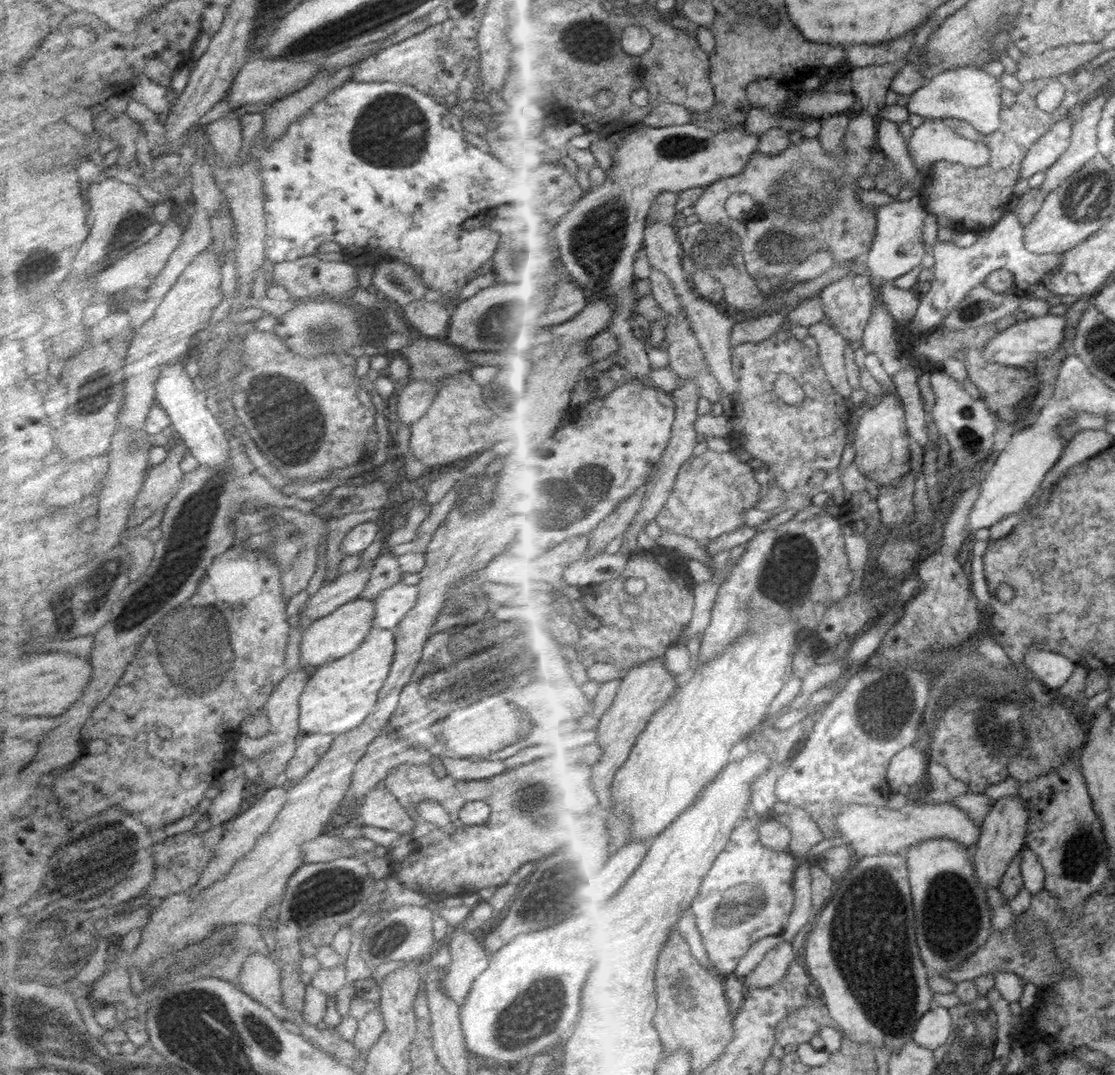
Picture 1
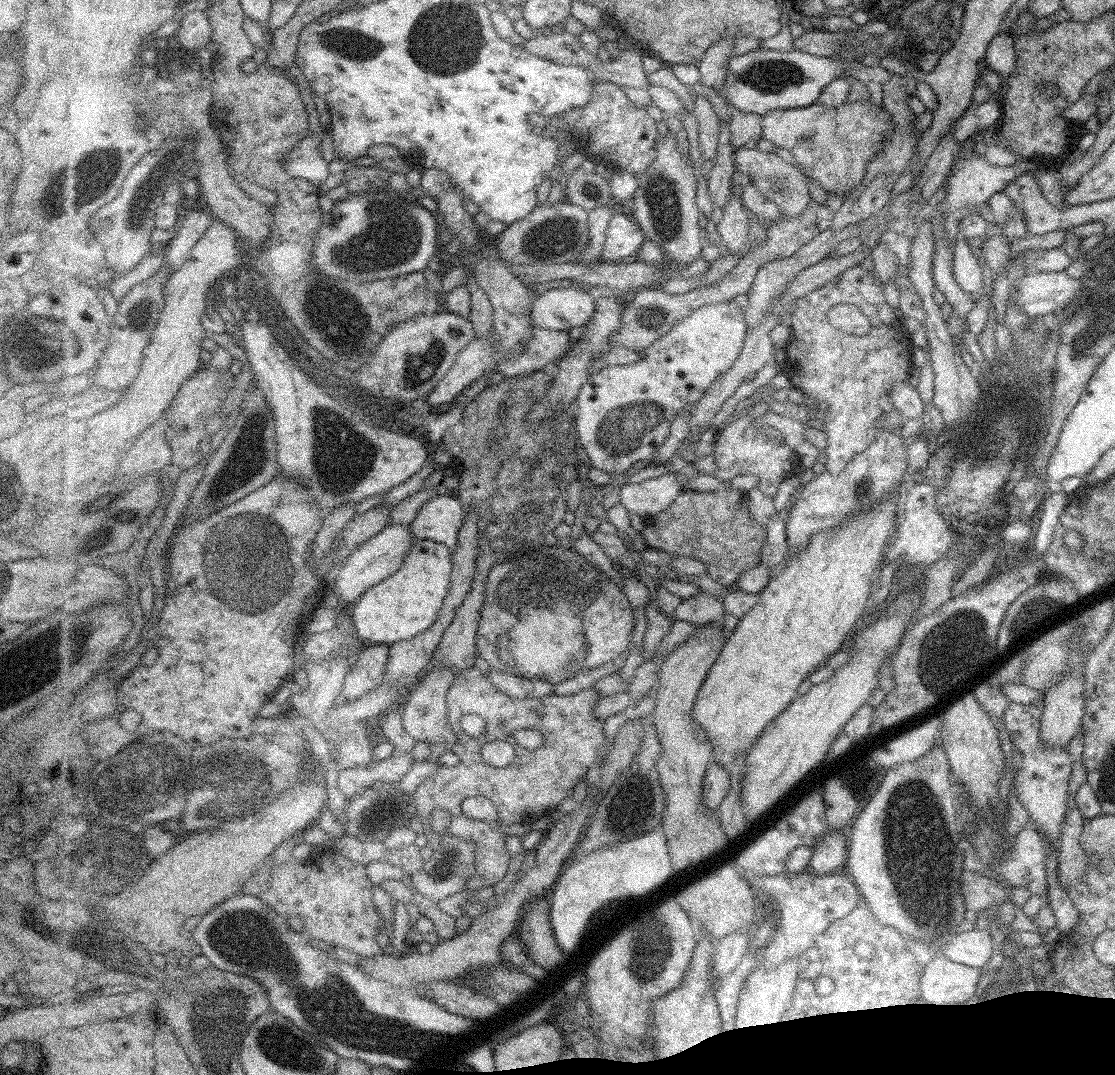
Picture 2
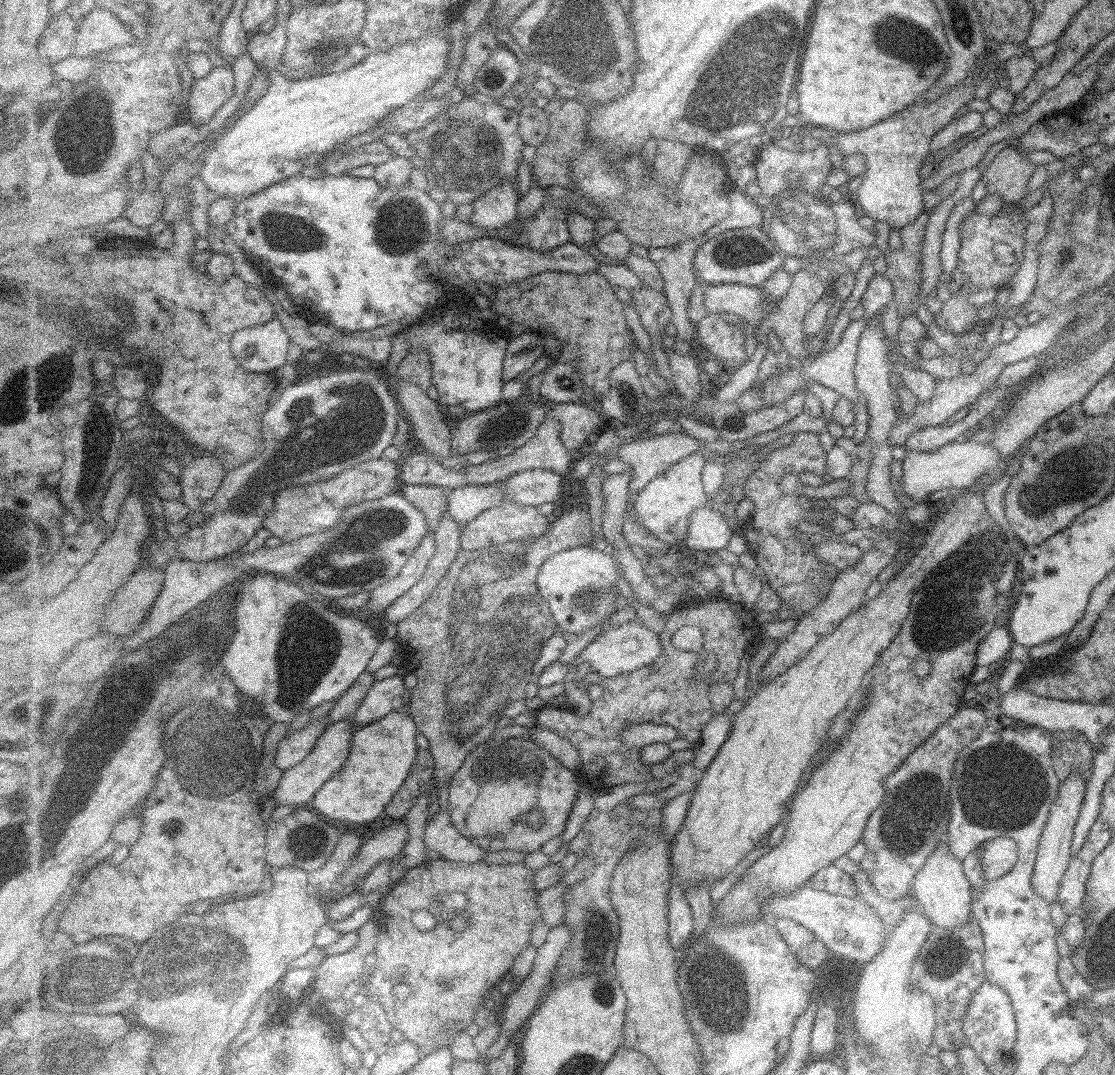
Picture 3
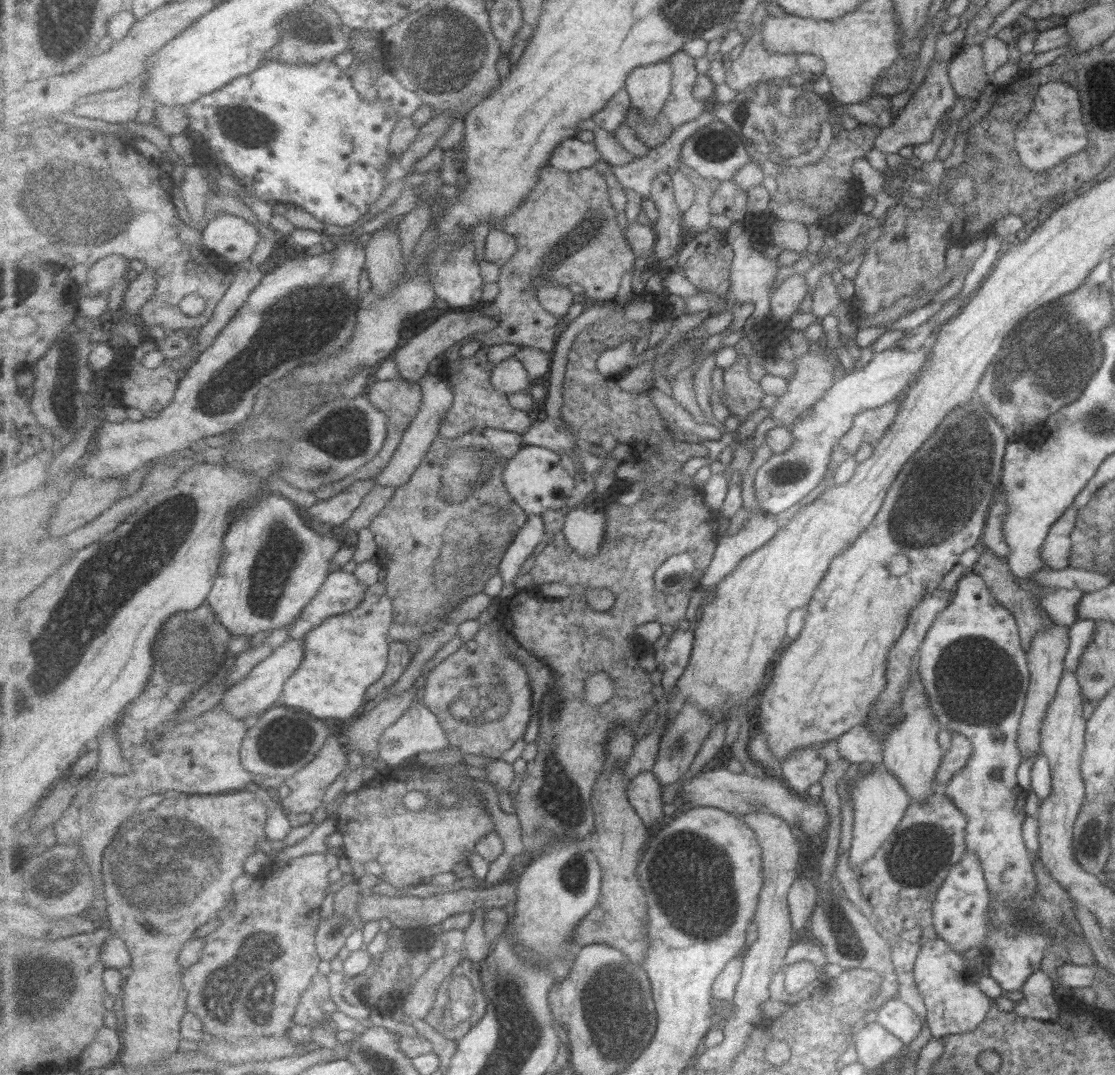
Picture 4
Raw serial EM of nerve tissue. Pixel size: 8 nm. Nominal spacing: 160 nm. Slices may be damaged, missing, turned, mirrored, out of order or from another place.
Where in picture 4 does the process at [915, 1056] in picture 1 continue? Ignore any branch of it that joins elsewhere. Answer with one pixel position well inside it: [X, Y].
[874, 1045]

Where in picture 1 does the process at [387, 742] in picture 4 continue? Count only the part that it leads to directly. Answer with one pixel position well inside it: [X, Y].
[462, 769]

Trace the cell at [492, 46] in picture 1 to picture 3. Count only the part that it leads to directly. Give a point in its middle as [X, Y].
[498, 209]

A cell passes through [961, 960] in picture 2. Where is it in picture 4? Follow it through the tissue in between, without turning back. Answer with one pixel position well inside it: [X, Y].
[895, 1016]

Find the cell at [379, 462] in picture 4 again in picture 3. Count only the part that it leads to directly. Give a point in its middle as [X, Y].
[432, 501]

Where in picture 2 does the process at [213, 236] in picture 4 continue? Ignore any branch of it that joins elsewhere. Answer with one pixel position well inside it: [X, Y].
[306, 162]

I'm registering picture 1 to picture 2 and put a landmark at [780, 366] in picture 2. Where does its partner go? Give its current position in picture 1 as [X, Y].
[714, 429]

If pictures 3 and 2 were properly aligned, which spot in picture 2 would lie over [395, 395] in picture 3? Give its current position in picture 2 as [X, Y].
[433, 207]

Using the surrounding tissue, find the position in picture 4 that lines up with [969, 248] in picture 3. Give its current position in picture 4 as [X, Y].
[946, 146]

